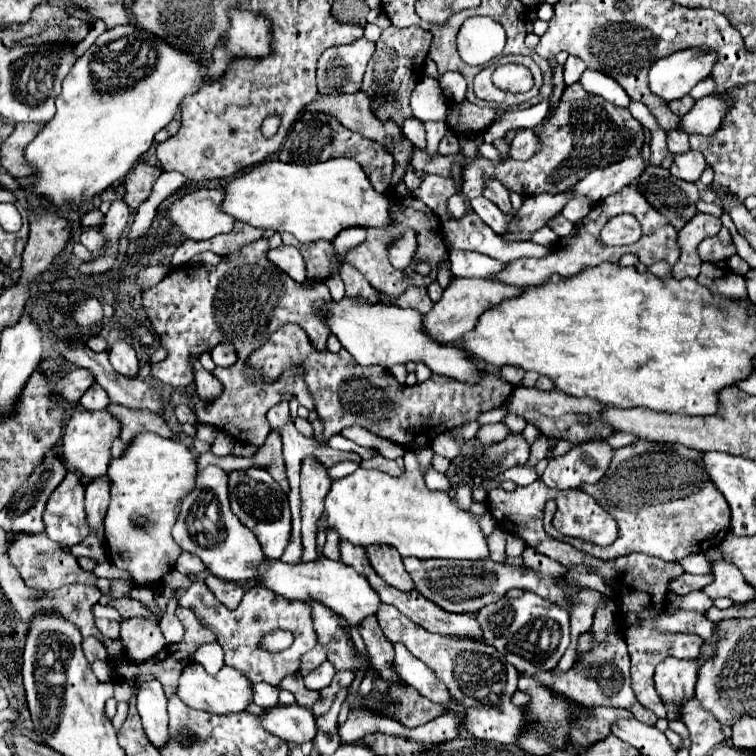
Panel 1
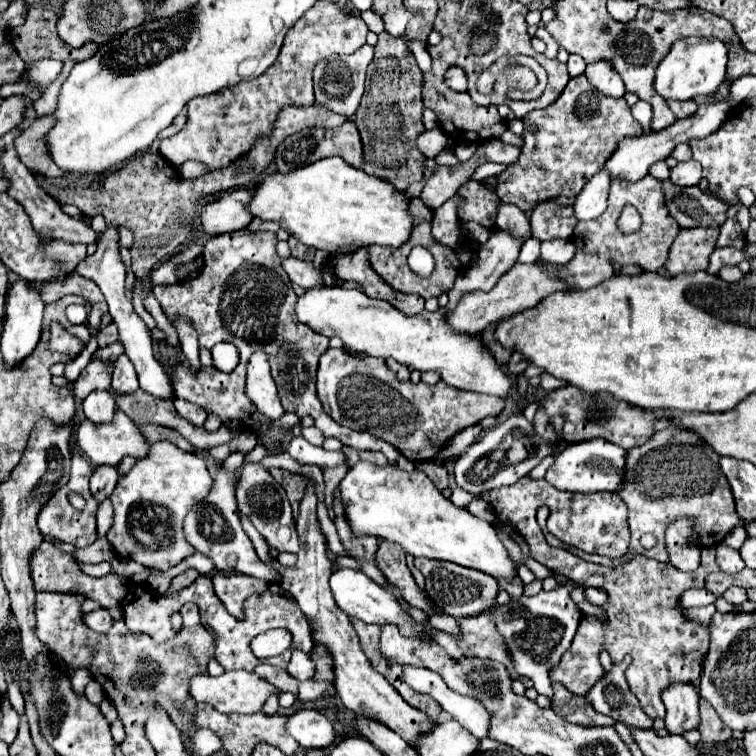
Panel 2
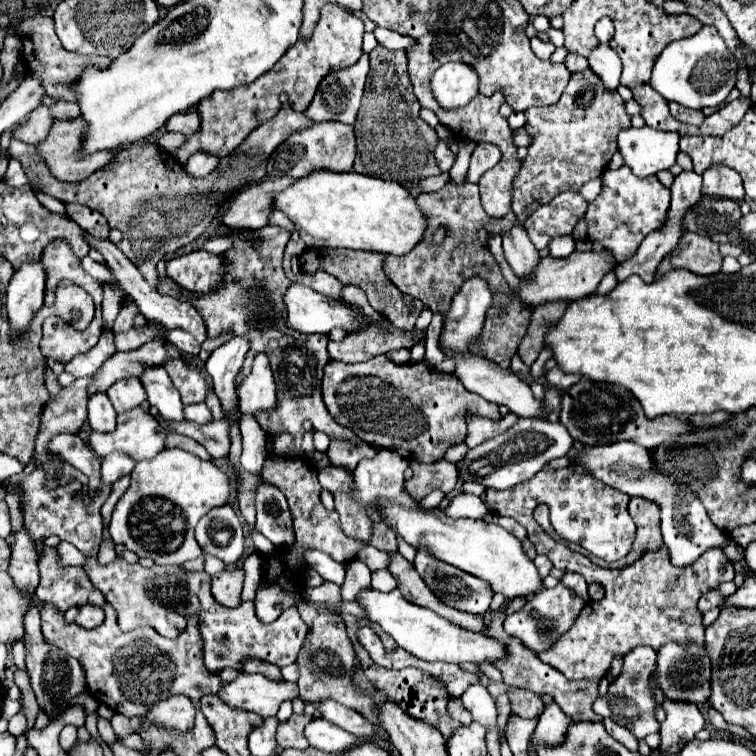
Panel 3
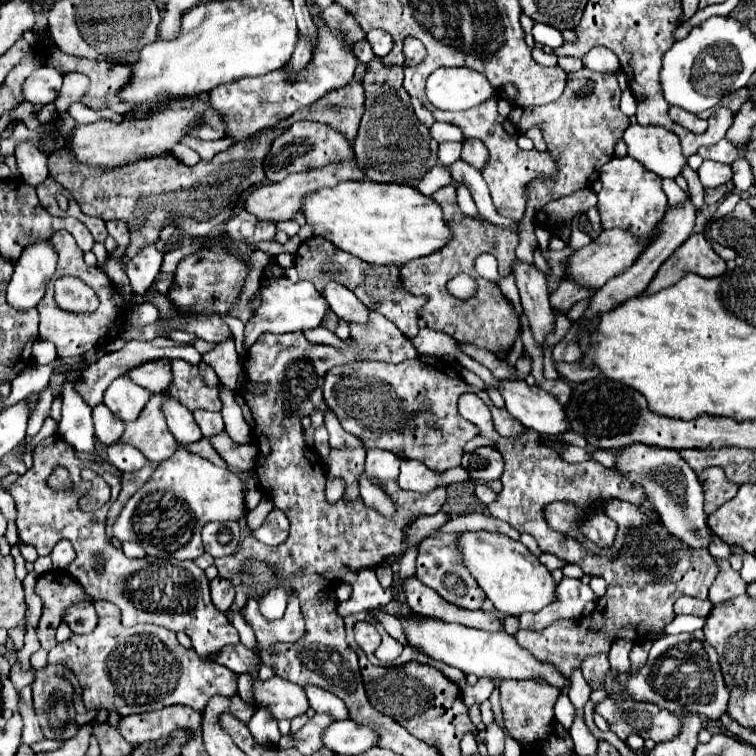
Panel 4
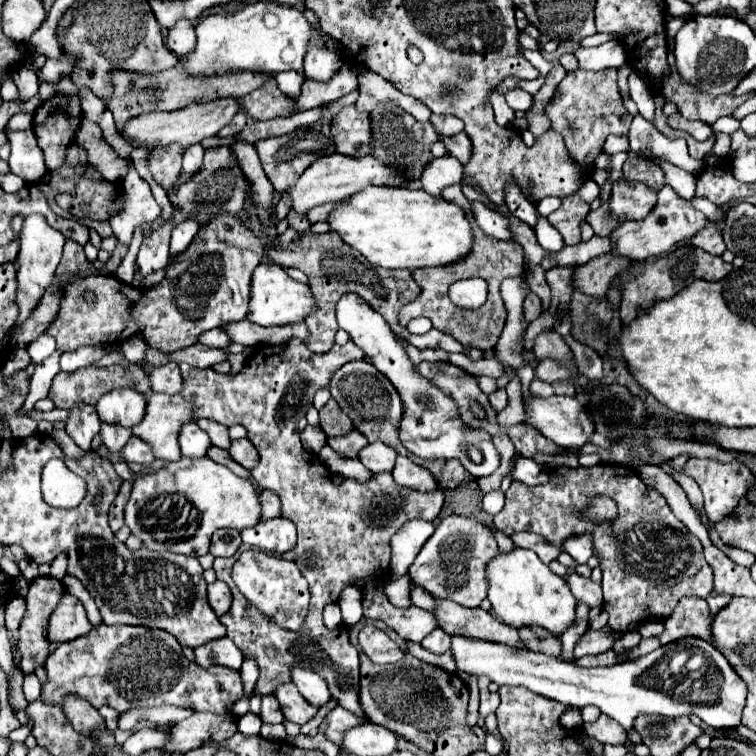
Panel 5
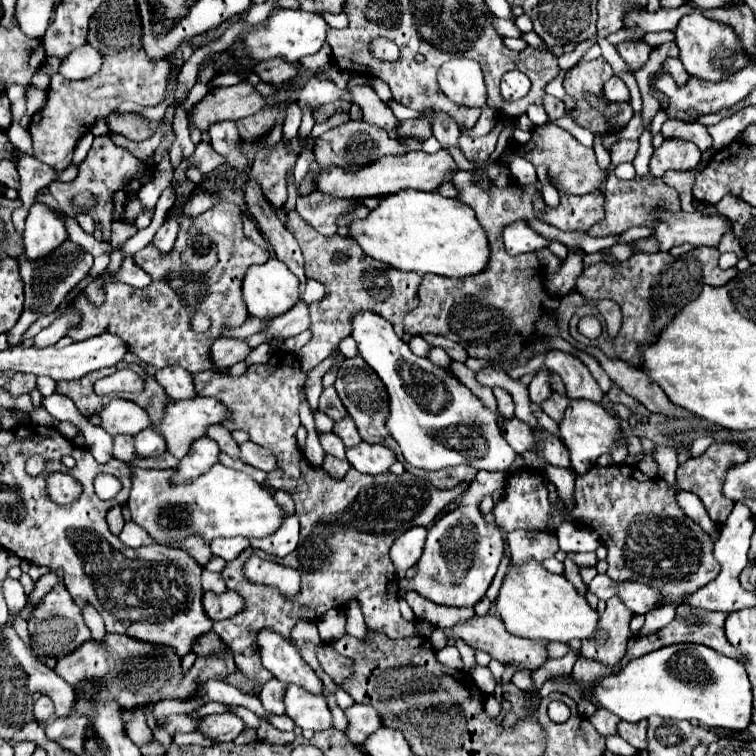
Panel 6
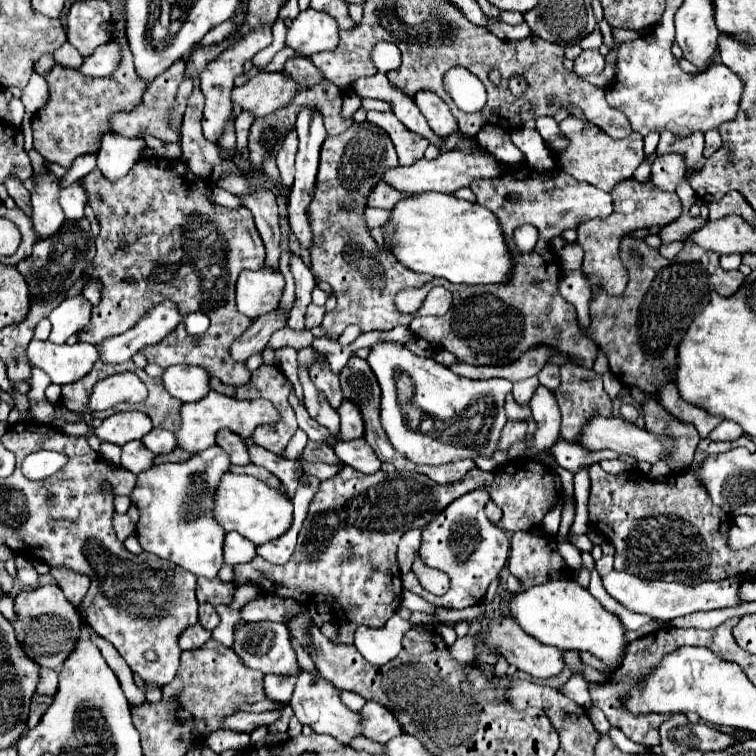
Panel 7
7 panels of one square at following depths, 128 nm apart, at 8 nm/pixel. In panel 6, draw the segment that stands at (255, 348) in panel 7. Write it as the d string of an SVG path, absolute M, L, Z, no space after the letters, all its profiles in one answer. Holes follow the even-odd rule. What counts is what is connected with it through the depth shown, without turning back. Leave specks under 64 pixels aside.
M218 338L212 344L208 358L212 360L212 366L216 366L216 368L228 368L228 366L234 366L236 362L242 362L248 352L250 352L250 346L244 344L244 340Z

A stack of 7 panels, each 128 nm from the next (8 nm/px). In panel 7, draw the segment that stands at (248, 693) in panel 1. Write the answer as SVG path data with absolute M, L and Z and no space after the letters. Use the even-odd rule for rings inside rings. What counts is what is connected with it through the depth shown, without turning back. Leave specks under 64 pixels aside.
M300 674L290 706L294 710L294 716L300 720L300 724L310 726L318 734L330 734L342 744L348 744L356 734L360 734L360 714L348 710L340 702L340 690L336 690L328 680L324 678L314 678L310 674Z

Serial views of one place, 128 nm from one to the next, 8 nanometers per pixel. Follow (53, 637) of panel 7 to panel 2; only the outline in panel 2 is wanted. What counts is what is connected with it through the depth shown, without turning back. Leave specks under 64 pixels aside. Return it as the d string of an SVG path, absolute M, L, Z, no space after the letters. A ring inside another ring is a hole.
M100 538L96 540L94 544L90 544L88 548L84 550L76 550L74 552L74 558L78 562L90 562L90 564L96 564L96 562L112 562L114 560L114 548L110 546L110 542L106 538ZM104 608L86 614L86 616L84 616L84 622L86 622L94 632L108 632L108 628L112 628L112 618L110 618L108 610L104 610Z

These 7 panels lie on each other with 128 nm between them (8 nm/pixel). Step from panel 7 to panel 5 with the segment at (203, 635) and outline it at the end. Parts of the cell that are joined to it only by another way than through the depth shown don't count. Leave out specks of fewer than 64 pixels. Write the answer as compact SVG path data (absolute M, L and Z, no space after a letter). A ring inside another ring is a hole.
M218 638L212 640L204 646L198 646L194 650L196 654L196 664L208 668L208 666L228 666L234 670L240 670L242 666L242 656L240 656L240 648L236 648L236 644L230 638Z

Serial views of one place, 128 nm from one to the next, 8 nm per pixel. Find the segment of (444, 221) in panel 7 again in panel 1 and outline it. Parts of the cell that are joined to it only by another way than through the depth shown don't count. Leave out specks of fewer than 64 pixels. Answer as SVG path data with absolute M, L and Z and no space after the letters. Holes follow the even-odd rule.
M334 158L320 164L310 164L310 166L268 160L258 166L246 168L242 174L236 174L236 178L232 178L230 182L222 186L222 192L224 192L224 200L220 208L226 214L262 230L270 228L274 232L290 232L300 242L334 240L336 234L348 226L386 226L390 222L390 216L388 216L390 198L386 194L378 194L372 188L360 164L350 158Z

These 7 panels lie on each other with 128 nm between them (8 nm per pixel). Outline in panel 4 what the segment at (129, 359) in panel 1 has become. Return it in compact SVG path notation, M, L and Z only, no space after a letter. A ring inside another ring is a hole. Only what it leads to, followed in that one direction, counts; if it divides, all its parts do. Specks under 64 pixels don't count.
M128 376L116 378L104 392L104 404L124 422L136 420L142 408L146 406L148 398L150 398L150 392L134 384Z

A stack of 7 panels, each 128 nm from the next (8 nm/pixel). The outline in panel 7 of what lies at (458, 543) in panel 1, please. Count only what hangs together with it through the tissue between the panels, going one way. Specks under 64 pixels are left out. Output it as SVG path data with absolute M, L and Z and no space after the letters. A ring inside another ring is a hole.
M358 438L358 440L338 440L338 444L334 446L334 452L338 454L338 458L352 466L354 470L358 472L364 472L364 474L376 474L382 466L382 462L378 460L376 452L372 452L370 444L364 440L364 438ZM550 578L544 584L532 586L520 594L512 594L512 598L508 600L508 612L514 616L518 626L524 628L524 632L528 632L542 644L554 646L558 650L586 650L602 658L606 664L616 664L622 648L628 642L657 630L659 622L655 620L636 631L626 630L618 616L606 612L586 588L570 578Z

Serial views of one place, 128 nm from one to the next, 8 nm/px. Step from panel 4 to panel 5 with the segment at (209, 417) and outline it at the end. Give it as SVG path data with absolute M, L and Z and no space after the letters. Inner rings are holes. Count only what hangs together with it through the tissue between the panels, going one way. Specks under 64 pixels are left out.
M200 418L196 420L196 424L210 436L212 444L226 450L230 446L230 436L228 436L228 426L220 424L220 422L214 422L214 420L208 420L208 418Z

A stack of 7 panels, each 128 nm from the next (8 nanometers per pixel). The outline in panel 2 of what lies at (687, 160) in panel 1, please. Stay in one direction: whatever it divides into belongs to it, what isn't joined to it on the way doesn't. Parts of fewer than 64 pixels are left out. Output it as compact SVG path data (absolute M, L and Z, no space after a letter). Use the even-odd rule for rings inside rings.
M698 160L678 162L670 174L670 180L676 186L696 186L700 182L700 178L702 178L702 168L700 168Z

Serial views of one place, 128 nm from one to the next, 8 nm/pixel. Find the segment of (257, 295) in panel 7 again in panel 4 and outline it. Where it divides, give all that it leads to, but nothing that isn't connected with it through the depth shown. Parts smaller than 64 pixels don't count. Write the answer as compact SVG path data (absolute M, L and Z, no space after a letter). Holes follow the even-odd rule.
M288 278L274 280L274 282L264 286L262 304L260 304L260 308L254 312L254 316L248 320L248 324L244 328L244 340L242 340L244 350L248 350L256 342L256 338L260 334L264 334L264 332L284 334L284 332L312 330L312 328L322 324L322 320L326 318L326 312L328 312L326 298L310 282L304 282L304 280L290 282Z

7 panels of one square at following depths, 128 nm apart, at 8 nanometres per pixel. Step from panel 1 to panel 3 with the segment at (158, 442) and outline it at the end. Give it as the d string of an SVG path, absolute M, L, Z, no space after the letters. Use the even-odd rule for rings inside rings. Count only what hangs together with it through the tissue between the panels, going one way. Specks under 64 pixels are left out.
M164 448L164 452L160 452L156 458L142 460L132 470L132 482L124 492L124 496L118 500L116 510L112 514L112 522L108 526L110 536L114 544L124 544L140 558L152 558L160 566L180 566L186 560L194 560L202 556L202 550L194 540L194 526L210 508L226 504L230 492L232 486L228 476L210 460L200 460L198 456L178 448L172 450Z

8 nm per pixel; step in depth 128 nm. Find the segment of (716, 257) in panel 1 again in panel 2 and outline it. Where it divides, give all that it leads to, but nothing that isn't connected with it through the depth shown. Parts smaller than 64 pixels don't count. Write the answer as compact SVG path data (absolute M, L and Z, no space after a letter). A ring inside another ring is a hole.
M732 218L720 226L720 236L716 242L716 248L726 248L726 246L732 246L732 248L744 246L744 234L742 234L740 226L736 224L736 220L732 220Z

